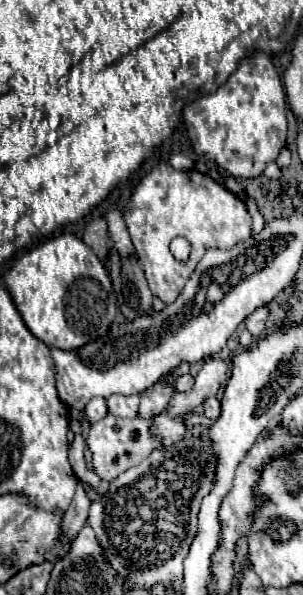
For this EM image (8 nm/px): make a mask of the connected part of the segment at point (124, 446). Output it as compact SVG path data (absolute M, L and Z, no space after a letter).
M107 413L103 419L93 423L89 427L89 437L87 437L87 447L93 453L93 471L103 481L113 481L119 473L141 463L141 459L147 459L151 451L159 447L159 437L151 433L151 425L155 425L153 419L143 419L139 415L127 419L127 417L115 417L113 413Z

